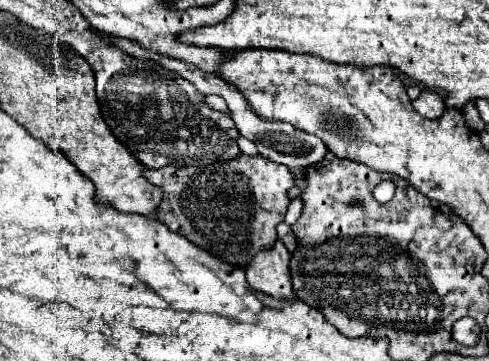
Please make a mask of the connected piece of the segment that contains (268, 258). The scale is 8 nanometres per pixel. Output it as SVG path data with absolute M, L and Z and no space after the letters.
M277 240L271 248L265 248L245 264L247 282L253 290L265 292L273 298L295 298L289 278L289 250Z

